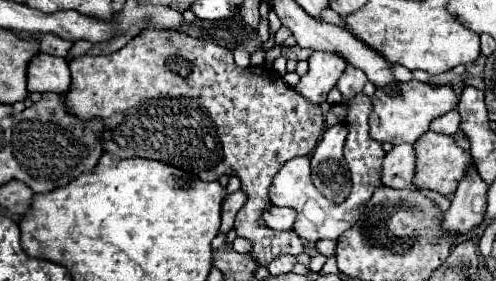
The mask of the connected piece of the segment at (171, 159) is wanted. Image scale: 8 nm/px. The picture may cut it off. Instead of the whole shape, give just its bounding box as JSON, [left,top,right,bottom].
[63,31,325,265]

